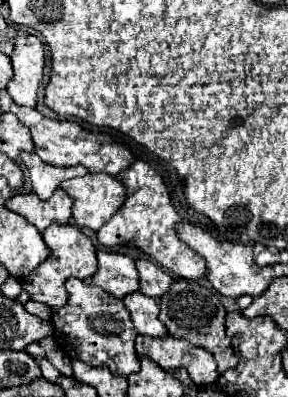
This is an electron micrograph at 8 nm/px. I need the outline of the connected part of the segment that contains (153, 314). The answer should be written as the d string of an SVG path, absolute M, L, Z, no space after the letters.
M131 293L129 297L123 297L125 307L131 313L131 321L141 335L149 337L165 337L167 329L159 321L159 305L153 297L145 297L143 293Z

